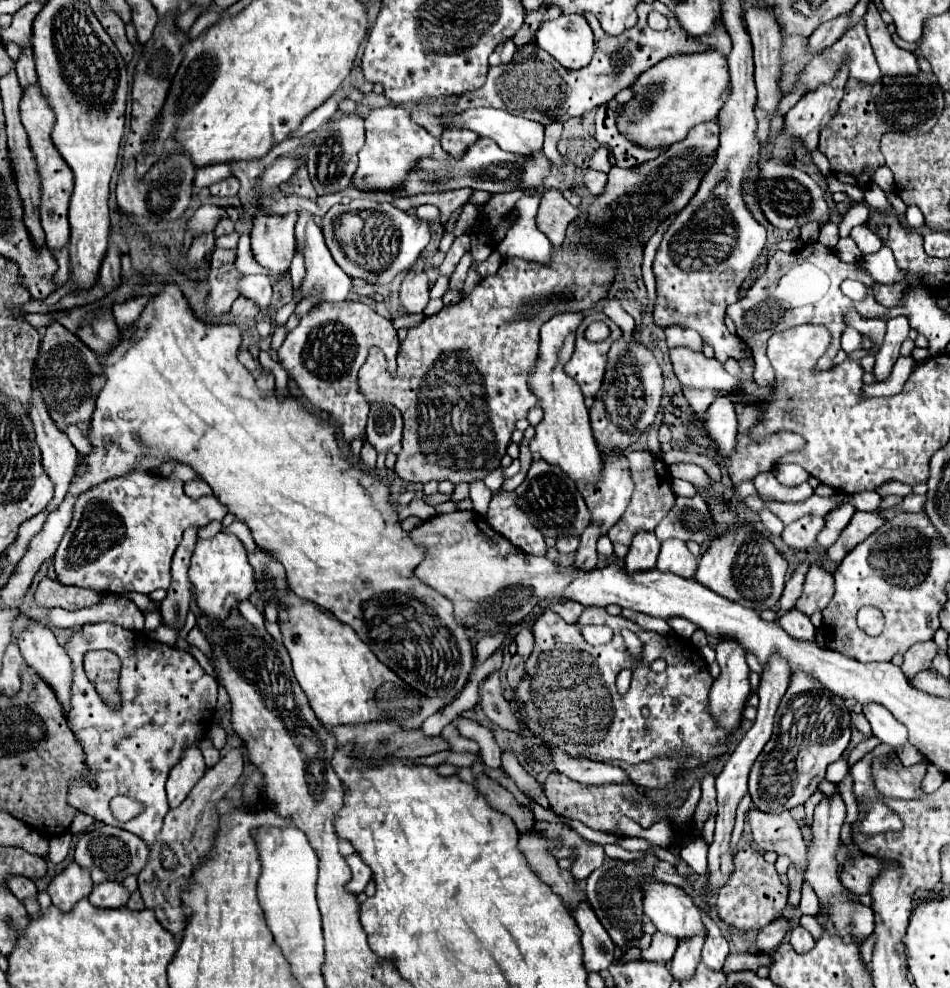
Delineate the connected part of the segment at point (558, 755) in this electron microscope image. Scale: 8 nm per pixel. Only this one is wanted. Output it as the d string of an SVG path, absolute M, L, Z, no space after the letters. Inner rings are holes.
M553 749L551 757L555 761L555 769L569 779L583 783L583 785L633 785L633 781L627 777L627 773L611 763L595 763L589 759L579 759L579 757L569 757L567 753Z

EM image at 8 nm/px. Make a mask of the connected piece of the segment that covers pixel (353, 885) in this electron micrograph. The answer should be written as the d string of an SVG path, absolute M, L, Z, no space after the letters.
M351 855L347 859L349 859L349 867L353 871L353 877L351 877L351 883L345 885L345 889L351 895L359 895L365 891L365 885L369 883L369 867L361 861L359 855Z

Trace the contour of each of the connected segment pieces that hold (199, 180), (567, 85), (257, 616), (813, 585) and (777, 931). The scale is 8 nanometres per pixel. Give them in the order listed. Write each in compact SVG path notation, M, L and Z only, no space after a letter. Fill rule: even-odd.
M211 165L211 167L205 167L205 169L199 169L197 171L197 177L195 177L195 185L197 187L209 187L213 183L219 183L227 177L231 177L231 167L229 165Z
M639 3L637 7L639 21L635 27L625 29L621 35L611 37L607 35L599 21L593 15L587 15L591 21L591 29L595 33L595 55L591 63L579 71L567 71L563 65L555 63L547 51L539 49L537 45L529 43L517 49L515 57L507 67L493 67L487 73L487 81L483 87L475 91L467 91L459 97L457 105L451 111L463 111L471 107L497 107L511 113L523 113L529 119L535 119L543 125L549 125L551 121L567 121L569 117L581 117L585 111L591 111L603 103L609 103L615 93L621 89L627 89L631 85L631 79L637 79L643 71L659 63L661 59L669 55L691 55L691 53L703 53L703 51L717 51L719 55L727 57L731 53L731 39L723 27L723 31L715 31L715 35L703 35L703 39L687 39L683 31L679 31L679 25L675 23L675 17L667 7L661 3ZM649 11L661 11L669 19L669 27L665 31L653 31L647 25Z
M249 601L239 605L239 613L241 613L241 615L243 615L251 625L255 625L259 633L266 633L263 615L261 615L261 613L259 613L259 611L249 603Z
M813 565L809 567L803 583L803 593L795 603L795 609L799 609L805 615L813 615L815 611L823 611L827 603L833 597L833 575L829 575L823 567Z
M777 919L775 923L769 923L767 927L763 927L759 933L757 933L757 941L755 941L755 949L761 951L761 953L769 953L773 951L785 937L787 929L799 925L797 921L781 921Z

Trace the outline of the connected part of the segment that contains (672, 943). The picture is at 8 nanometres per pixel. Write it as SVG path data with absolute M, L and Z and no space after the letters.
M655 933L651 947L641 951L641 957L647 961L653 961L653 963L669 963L675 949L677 949L677 939L667 937L663 933Z

